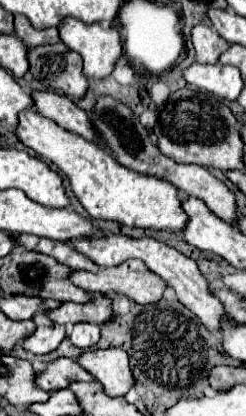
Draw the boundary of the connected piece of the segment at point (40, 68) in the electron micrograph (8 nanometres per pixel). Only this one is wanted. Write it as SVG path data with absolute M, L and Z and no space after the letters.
M45 44L27 50L29 70L47 90L81 98L87 92L87 78L81 72L81 56L65 44Z

